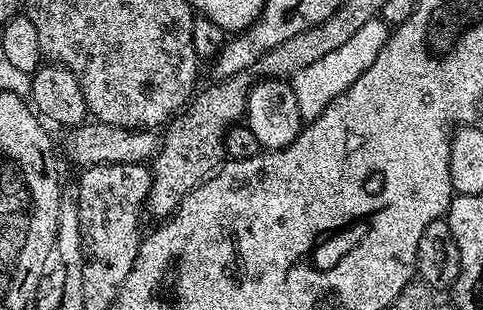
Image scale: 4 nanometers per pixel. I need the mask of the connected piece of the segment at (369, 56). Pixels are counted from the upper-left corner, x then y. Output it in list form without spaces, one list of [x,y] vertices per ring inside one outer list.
[[[382,18],[369,21],[369,25],[362,27],[354,37],[349,37],[345,45],[331,50],[326,57],[320,57],[318,61],[313,61],[313,65],[308,65],[306,69],[301,69],[295,74],[290,80],[290,85],[297,97],[297,109],[303,120],[310,121],[321,117],[329,101],[341,97],[341,93],[345,93],[345,89],[349,89],[349,85],[353,85],[353,81],[357,81],[357,77],[361,77],[361,73],[365,73],[369,65],[373,65],[377,53],[385,49],[388,34],[388,24]]]

